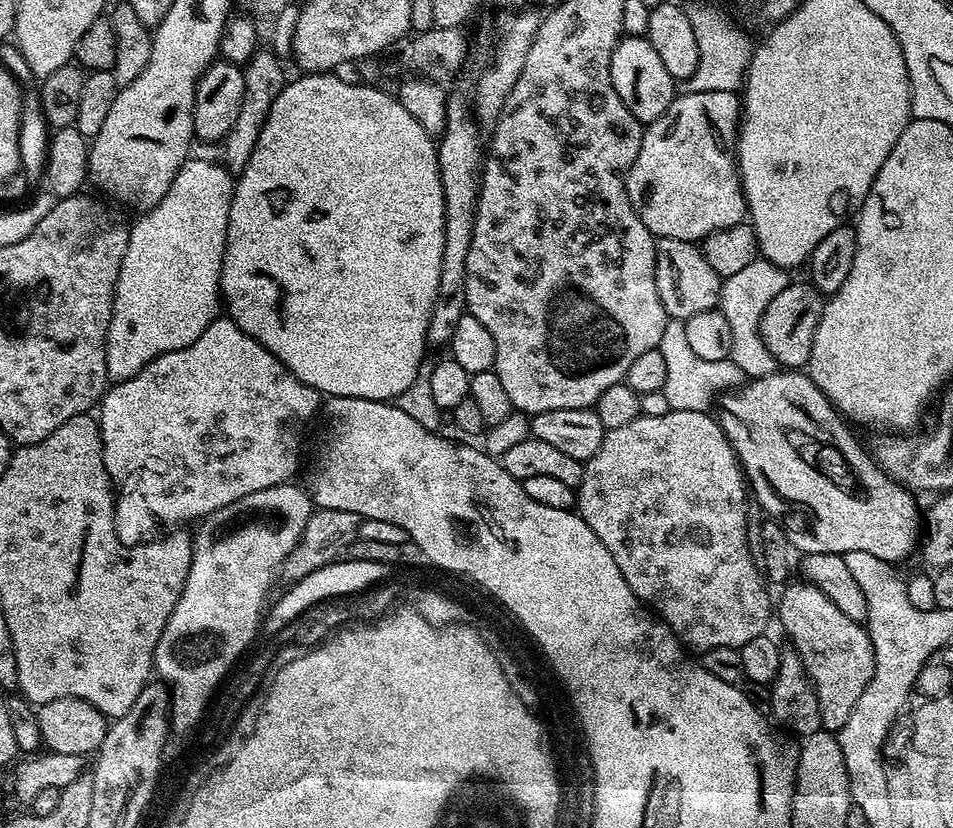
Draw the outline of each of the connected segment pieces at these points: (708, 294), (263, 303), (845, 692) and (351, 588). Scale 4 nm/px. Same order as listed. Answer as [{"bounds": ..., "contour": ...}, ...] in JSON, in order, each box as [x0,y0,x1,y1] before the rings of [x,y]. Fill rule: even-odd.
[{"bounds":[654,238,722,320],"contour":[[[659,238],[656,241],[656,265],[654,274],[658,282],[658,298],[673,320],[685,320],[702,310],[716,308],[720,303],[722,277],[714,274],[703,251],[691,240]]]},{"bounds":[220,72,444,402],"contour":[[[313,72],[311,74],[297,75],[297,80],[289,79],[283,90],[274,98],[274,106],[270,106],[270,114],[262,126],[262,134],[258,134],[258,146],[254,146],[254,154],[250,154],[250,162],[238,173],[238,179],[235,181],[232,189],[232,205],[230,206],[230,218],[228,219],[228,233],[226,234],[226,246],[224,247],[224,261],[222,262],[222,274],[220,275],[220,295],[222,297],[223,307],[228,307],[226,312],[227,319],[230,319],[239,326],[243,332],[250,334],[294,378],[298,378],[306,386],[310,386],[315,392],[329,396],[353,396],[354,398],[366,398],[367,400],[383,400],[385,402],[395,401],[396,396],[402,394],[408,386],[415,382],[416,378],[421,375],[422,368],[420,363],[424,360],[424,348],[428,338],[428,323],[430,314],[434,306],[434,298],[438,294],[438,278],[442,270],[442,250],[444,249],[444,191],[440,181],[440,167],[436,161],[437,145],[433,137],[429,136],[426,130],[410,116],[409,111],[404,109],[397,100],[395,95],[386,93],[380,89],[380,86],[369,86],[364,82],[351,84],[348,80],[339,80],[336,74],[325,74],[322,72]]]},{"bounds":[778,582,876,734],"contour":[[[807,582],[796,583],[789,583],[781,591],[785,592],[780,596],[780,604],[778,600],[778,620],[780,616],[780,624],[792,642],[791,651],[800,656],[803,675],[811,681],[811,686],[816,692],[817,706],[821,714],[821,729],[838,734],[842,726],[846,726],[850,714],[854,714],[854,706],[858,706],[858,698],[862,698],[866,686],[870,686],[870,678],[874,678],[876,665],[874,646],[868,637],[867,627],[846,618],[846,614],[842,614],[842,610],[838,610],[838,606],[834,606],[834,602],[826,598],[826,594],[822,594],[822,590],[818,590]]]},{"bounds":[262,558,392,635],"contour":[[[341,558],[332,561],[324,567],[320,567],[306,578],[295,581],[286,594],[265,613],[262,620],[263,631],[267,635],[273,635],[284,628],[290,621],[294,621],[307,613],[308,609],[317,603],[330,598],[348,598],[381,583],[392,572],[391,565],[380,563],[377,560],[349,560]]]}]

